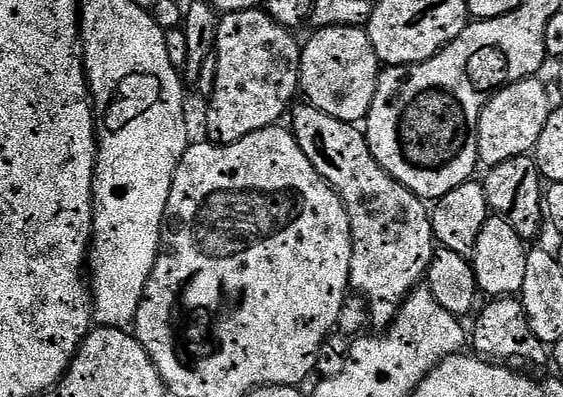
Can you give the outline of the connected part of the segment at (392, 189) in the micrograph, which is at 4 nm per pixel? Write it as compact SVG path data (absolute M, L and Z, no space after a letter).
M308 102L293 105L288 116L288 127L294 133L300 150L304 150L308 162L316 166L320 175L338 191L338 197L346 203L352 234L350 286L370 303L370 320L375 324L375 329L385 330L396 318L407 296L425 281L436 247L434 227L430 221L431 209L427 201L408 190L408 186L396 182L396 178L392 178L392 174L388 174L380 166L380 162L376 162L366 141L366 133L361 127L345 124L340 118L332 118L332 114L324 114L324 110Z

